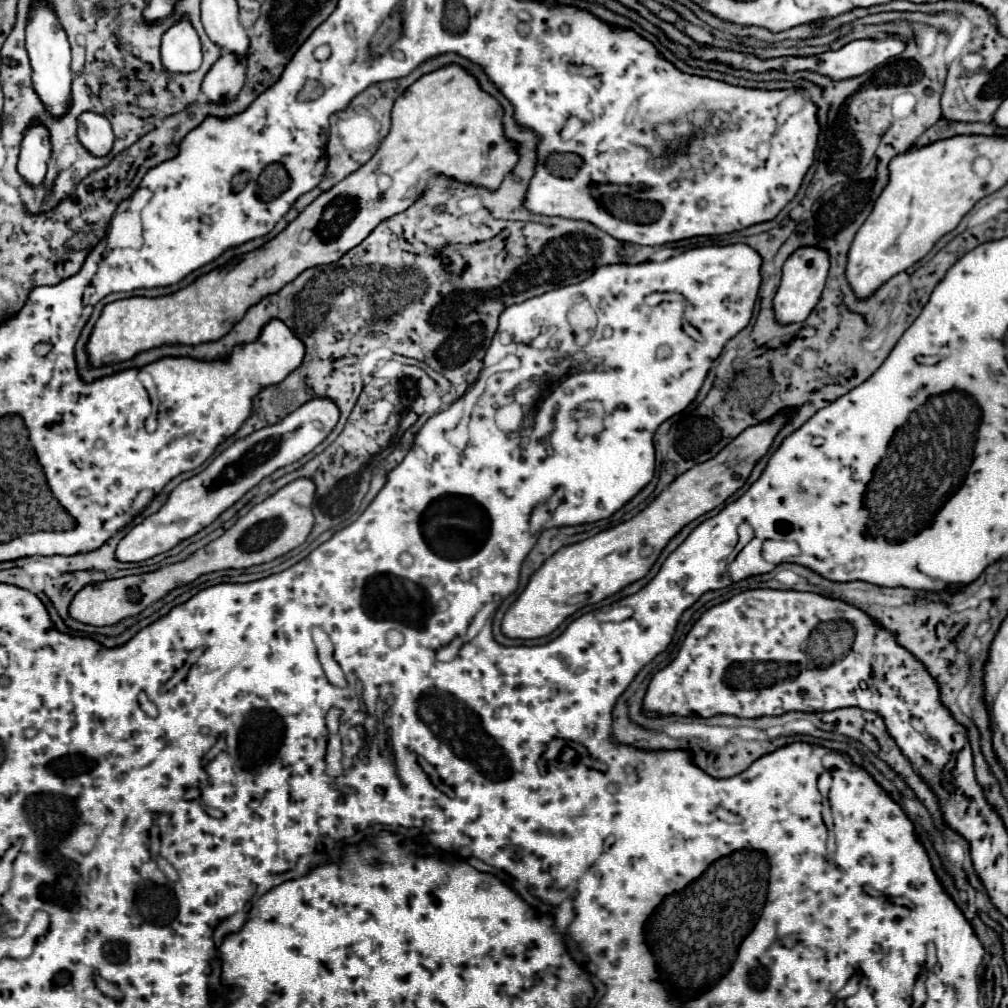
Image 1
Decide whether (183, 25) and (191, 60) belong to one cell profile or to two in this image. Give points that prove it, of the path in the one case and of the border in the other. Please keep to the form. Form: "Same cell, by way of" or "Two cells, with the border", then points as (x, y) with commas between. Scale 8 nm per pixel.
Same cell, by way of (187, 43)

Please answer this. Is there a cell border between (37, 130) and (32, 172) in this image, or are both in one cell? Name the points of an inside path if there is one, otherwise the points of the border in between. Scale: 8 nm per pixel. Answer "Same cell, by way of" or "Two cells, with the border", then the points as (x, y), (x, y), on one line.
Same cell, by way of (34, 151)

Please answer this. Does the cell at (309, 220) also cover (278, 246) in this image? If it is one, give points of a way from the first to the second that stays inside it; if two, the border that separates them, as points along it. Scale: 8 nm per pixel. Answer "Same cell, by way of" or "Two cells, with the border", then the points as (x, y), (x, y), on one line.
Same cell, by way of (296, 231)

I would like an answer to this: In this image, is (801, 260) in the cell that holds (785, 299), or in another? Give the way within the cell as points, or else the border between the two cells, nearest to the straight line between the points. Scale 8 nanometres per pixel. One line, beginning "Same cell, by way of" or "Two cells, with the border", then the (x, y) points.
Same cell, by way of (790, 279)

